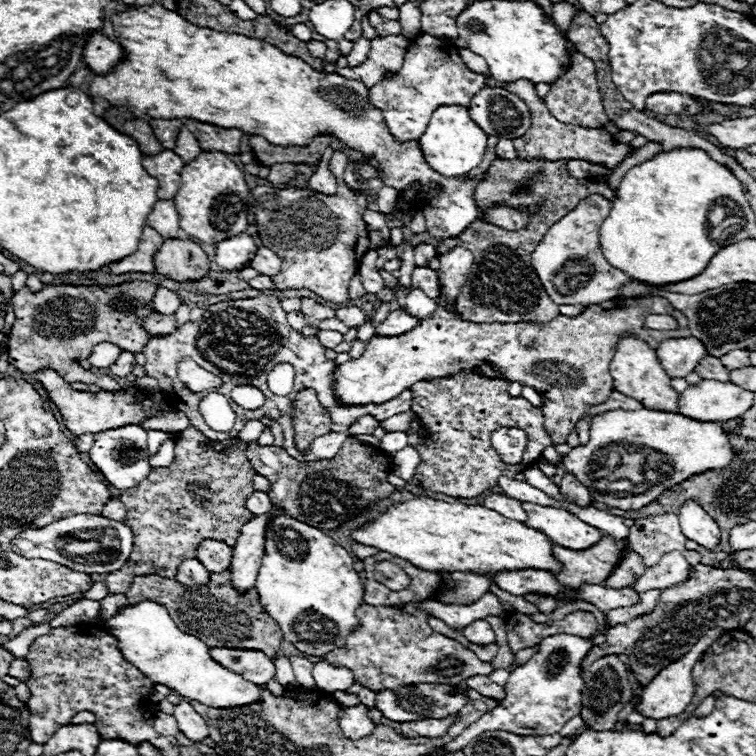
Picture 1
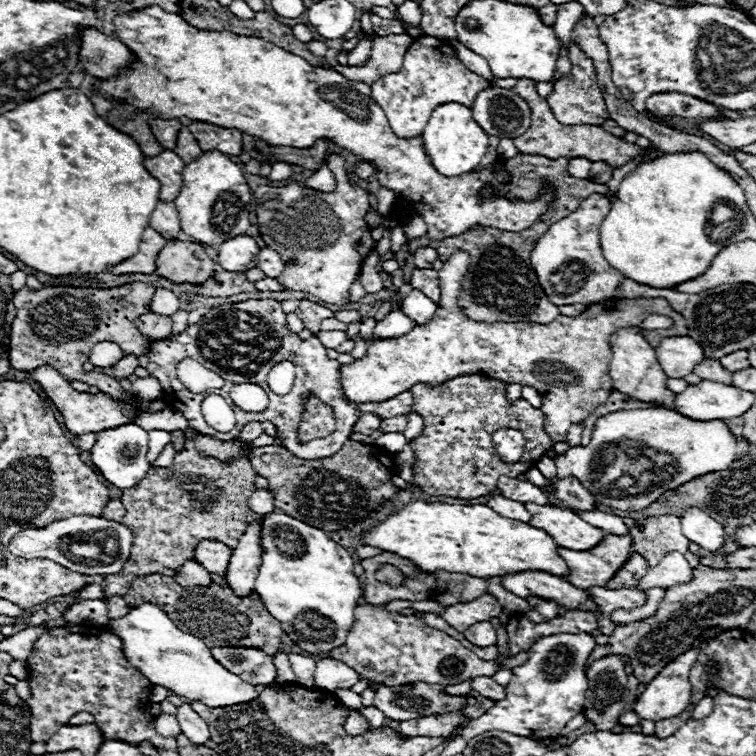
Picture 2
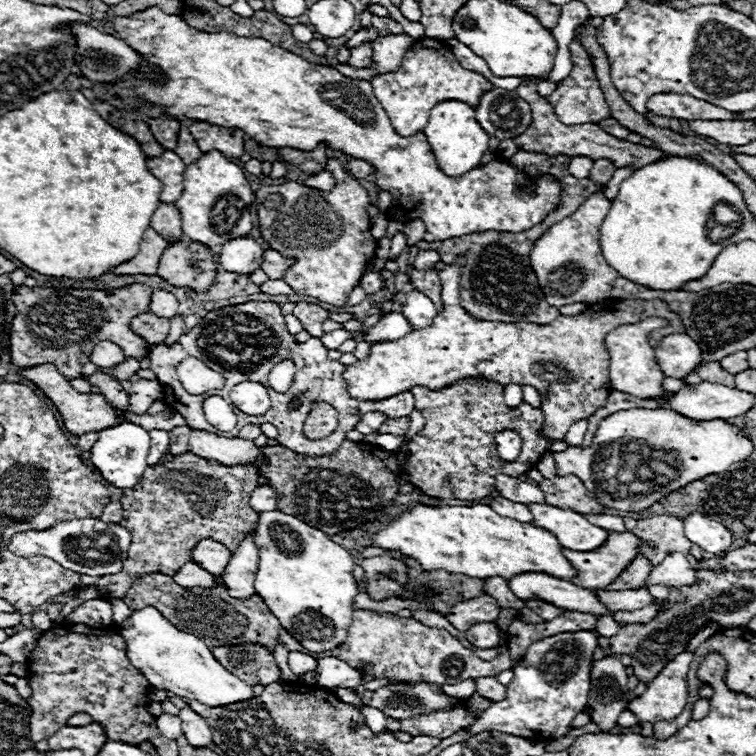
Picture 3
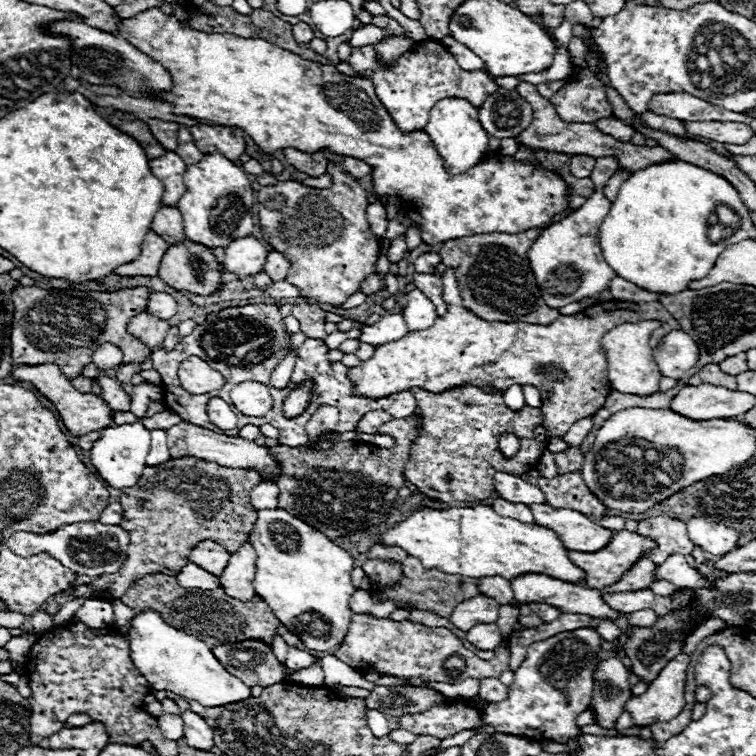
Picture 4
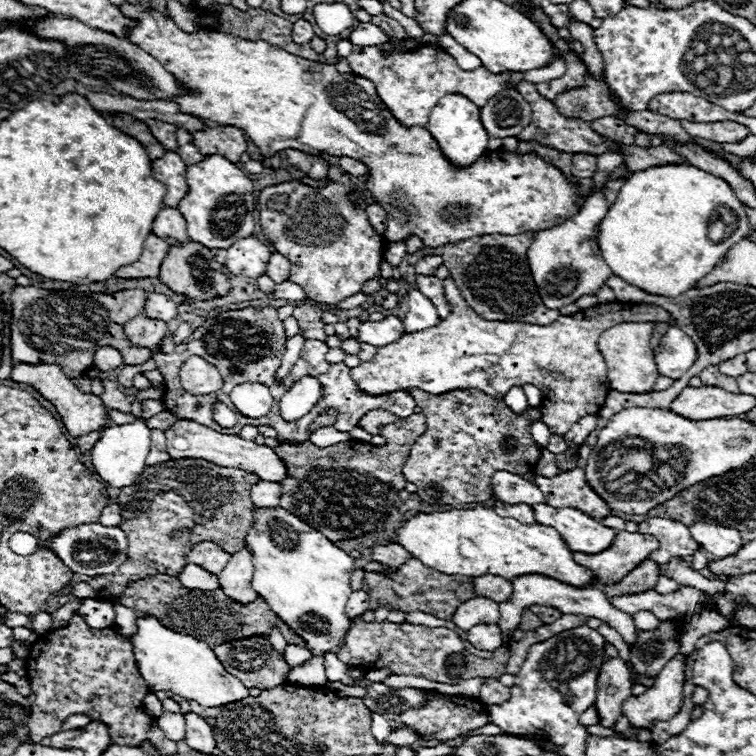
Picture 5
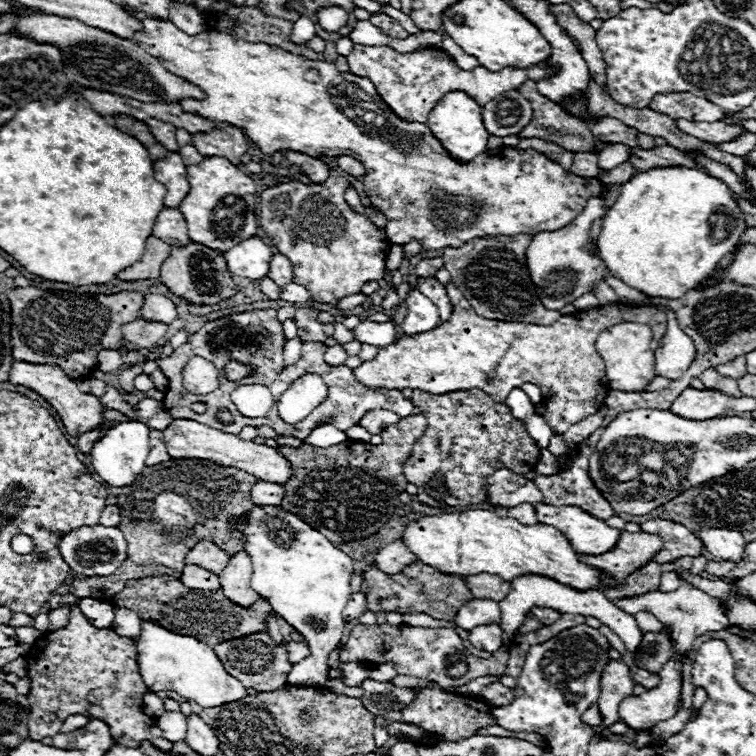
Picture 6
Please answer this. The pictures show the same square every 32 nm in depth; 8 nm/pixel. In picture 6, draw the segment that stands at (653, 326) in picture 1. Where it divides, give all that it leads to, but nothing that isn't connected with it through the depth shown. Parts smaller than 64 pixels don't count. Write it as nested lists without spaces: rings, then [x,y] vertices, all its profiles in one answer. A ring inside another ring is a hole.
[[[622,322],[614,324],[596,338],[596,350],[604,360],[610,388],[622,390],[622,392],[636,392],[646,386],[656,374],[654,374],[654,352],[650,350],[652,340],[652,328],[648,324],[636,324],[636,322]]]

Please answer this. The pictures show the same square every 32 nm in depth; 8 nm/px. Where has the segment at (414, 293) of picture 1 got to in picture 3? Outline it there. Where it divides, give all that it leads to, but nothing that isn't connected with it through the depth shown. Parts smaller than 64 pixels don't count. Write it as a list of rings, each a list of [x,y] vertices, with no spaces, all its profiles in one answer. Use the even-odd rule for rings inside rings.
[[[412,290],[406,294],[406,304],[402,306],[402,314],[410,318],[410,328],[422,328],[430,326],[430,322],[436,318],[436,306],[420,290]]]

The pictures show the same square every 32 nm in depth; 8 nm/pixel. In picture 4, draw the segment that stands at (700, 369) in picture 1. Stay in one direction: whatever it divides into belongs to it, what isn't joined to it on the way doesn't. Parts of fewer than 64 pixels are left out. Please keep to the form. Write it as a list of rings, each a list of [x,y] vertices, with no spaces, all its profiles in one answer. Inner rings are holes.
[[[718,364],[704,366],[704,368],[698,372],[698,376],[700,376],[700,378],[702,378],[702,382],[706,382],[706,384],[726,386],[728,390],[738,390],[738,388],[736,388],[736,378],[734,378],[734,376],[724,374],[724,372],[718,368]]]

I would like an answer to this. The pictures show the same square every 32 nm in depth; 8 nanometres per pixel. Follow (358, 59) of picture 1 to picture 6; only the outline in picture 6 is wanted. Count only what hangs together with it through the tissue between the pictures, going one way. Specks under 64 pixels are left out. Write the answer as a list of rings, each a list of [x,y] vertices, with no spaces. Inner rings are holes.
[[[354,44],[352,52],[346,56],[350,72],[356,76],[366,76],[374,82],[378,94],[382,100],[404,120],[408,122],[428,122],[430,110],[436,106],[436,102],[454,90],[462,90],[470,94],[480,106],[490,102],[490,98],[518,88],[526,76],[528,70],[516,70],[516,68],[506,68],[498,70],[498,74],[486,70],[484,66],[478,66],[474,70],[462,70],[456,66],[456,62],[438,48],[426,48],[414,54],[400,54],[392,50],[390,46],[360,46]]]

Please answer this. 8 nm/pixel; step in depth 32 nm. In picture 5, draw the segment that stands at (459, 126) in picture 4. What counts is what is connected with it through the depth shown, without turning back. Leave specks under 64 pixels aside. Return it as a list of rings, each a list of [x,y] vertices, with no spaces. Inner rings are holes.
[[[448,94],[446,98],[438,100],[438,104],[430,112],[430,120],[426,128],[440,144],[444,156],[458,166],[470,166],[478,156],[482,156],[488,150],[488,134],[480,120],[480,108],[474,102],[470,102],[466,96]]]

